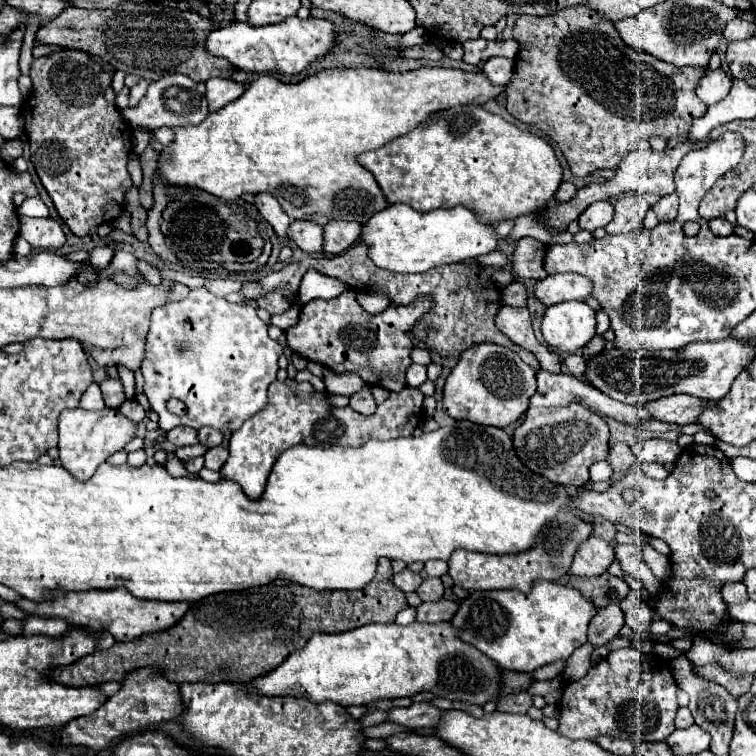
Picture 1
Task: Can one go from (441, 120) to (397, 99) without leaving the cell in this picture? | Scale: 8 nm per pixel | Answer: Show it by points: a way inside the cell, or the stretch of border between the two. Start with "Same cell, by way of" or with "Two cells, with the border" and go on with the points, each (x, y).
Two cells, with the border (376, 150), (382, 148), (392, 139), (406, 135), (406, 133), (415, 129), (420, 123), (429, 119), (429, 116), (436, 111), (467, 104), (482, 106)

